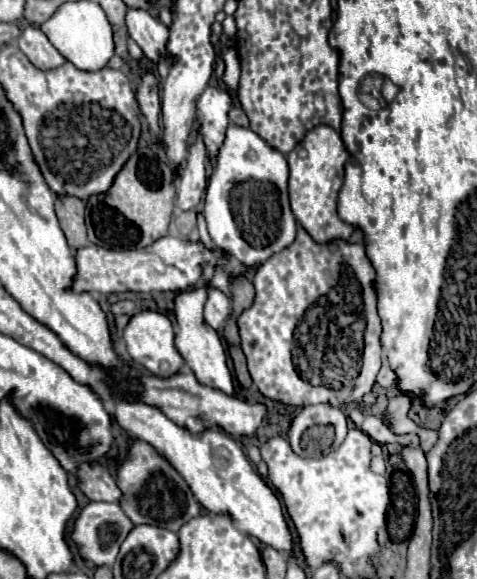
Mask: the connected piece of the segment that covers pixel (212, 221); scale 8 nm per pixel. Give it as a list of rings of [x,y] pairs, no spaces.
[[[230,125],[204,199],[204,217],[214,245],[248,267],[264,263],[274,253],[290,245],[296,237],[298,223],[290,211],[286,187],[286,157],[271,148],[254,131]]]

